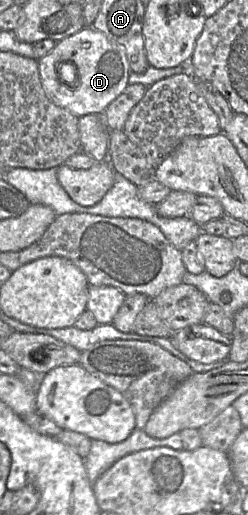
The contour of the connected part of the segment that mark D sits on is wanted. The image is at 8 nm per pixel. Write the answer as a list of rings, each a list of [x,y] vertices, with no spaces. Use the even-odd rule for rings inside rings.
[[[86,26],[59,40],[48,54],[38,59],[38,62],[46,96],[52,103],[77,117],[88,114],[102,115],[107,106],[129,84],[128,77],[131,71],[124,48],[92,26]],[[66,63],[72,63],[77,70],[76,80],[72,84],[64,83],[59,79],[58,69]]]

